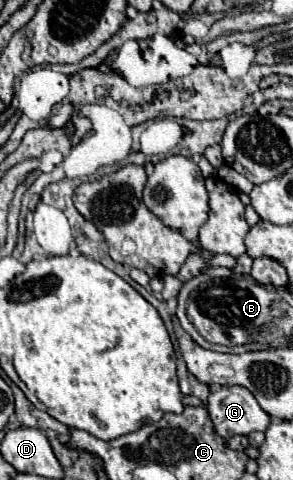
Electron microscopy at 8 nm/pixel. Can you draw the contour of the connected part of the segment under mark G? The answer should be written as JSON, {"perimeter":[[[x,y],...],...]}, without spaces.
{"perimeter":[[[239,386],[211,388],[207,412],[213,420],[215,432],[223,438],[231,438],[235,434],[247,436],[255,430],[267,430],[269,426],[269,416],[261,410],[253,394]]]}

